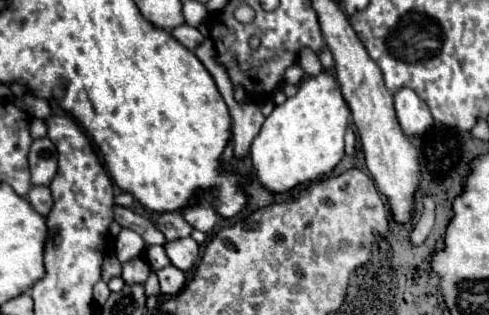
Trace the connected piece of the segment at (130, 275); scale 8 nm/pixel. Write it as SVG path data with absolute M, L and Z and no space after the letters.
M134 257L122 265L122 279L126 283L144 283L150 271L150 265L142 257Z

